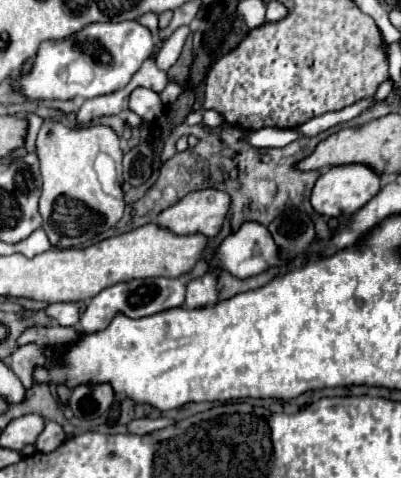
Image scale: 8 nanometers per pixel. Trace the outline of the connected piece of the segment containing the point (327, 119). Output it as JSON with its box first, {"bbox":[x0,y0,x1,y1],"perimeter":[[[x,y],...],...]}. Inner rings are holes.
{"bbox":[297,98,371,136],"perimeter":[[[365,98],[365,100],[359,100],[359,102],[355,102],[355,104],[351,104],[351,106],[343,108],[343,110],[327,112],[327,114],[323,114],[323,116],[317,116],[317,118],[313,118],[313,120],[309,120],[309,122],[297,126],[297,130],[299,130],[301,134],[305,134],[305,136],[317,136],[317,134],[329,130],[329,128],[335,126],[335,124],[353,120],[353,118],[359,116],[363,110],[367,110],[369,106],[371,106],[369,100]]]}

